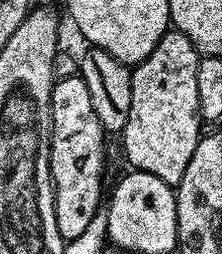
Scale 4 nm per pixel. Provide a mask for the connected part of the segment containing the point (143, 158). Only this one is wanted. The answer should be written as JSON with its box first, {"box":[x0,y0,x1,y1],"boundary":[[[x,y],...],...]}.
{"box":[122,28,202,187],"boundary":[[[169,28],[154,44],[154,52],[146,56],[132,70],[132,95],[130,96],[130,120],[126,120],[126,128],[122,132],[124,138],[124,154],[128,157],[128,166],[134,170],[150,172],[150,176],[158,176],[166,180],[166,184],[176,187],[186,172],[186,164],[190,164],[190,156],[194,156],[194,148],[198,148],[202,137],[202,119],[200,101],[198,100],[198,64],[202,55],[182,31]]]}

